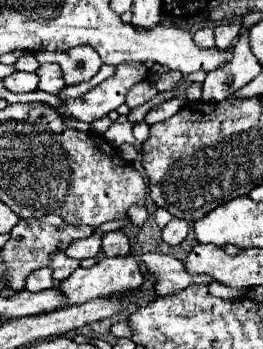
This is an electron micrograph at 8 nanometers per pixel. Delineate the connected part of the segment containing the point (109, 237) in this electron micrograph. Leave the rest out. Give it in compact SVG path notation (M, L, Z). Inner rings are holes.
M121 230L107 232L103 236L103 252L105 256L129 256L129 240Z

